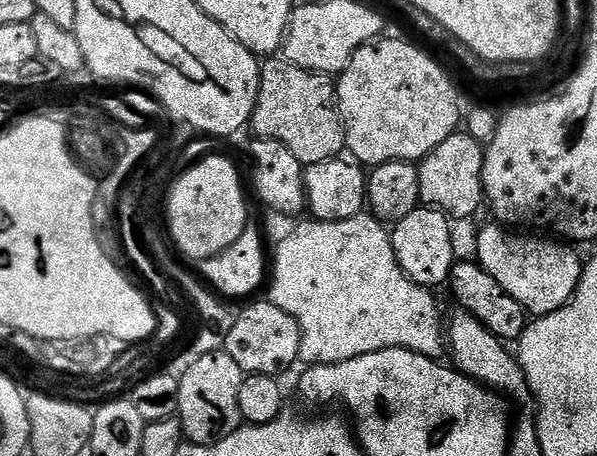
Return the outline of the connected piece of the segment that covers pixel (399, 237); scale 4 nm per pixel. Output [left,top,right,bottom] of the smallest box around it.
[391,206,455,289]

